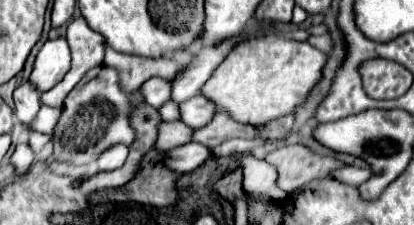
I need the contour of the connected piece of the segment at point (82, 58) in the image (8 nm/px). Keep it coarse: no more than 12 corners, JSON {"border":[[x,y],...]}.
{"border":[[84,18],[68,24],[72,68],[40,96],[62,106],[88,70],[104,60],[106,40]]}

